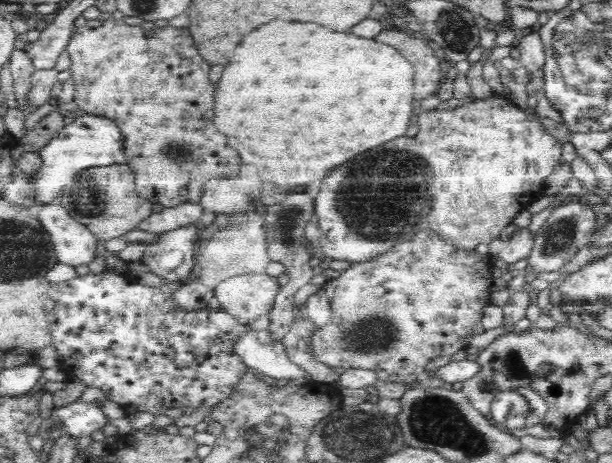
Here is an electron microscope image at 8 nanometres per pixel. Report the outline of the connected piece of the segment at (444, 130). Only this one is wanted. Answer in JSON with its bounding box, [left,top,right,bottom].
[315,93,562,263]

